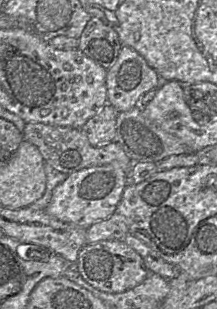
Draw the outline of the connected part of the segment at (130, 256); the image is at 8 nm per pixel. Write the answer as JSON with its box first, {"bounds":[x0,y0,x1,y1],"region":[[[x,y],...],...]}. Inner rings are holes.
{"bounds":[76,240,149,293],"region":[[[106,240],[86,244],[76,260],[82,278],[91,286],[107,293],[121,293],[142,283],[149,274],[142,257],[123,240]]]}

